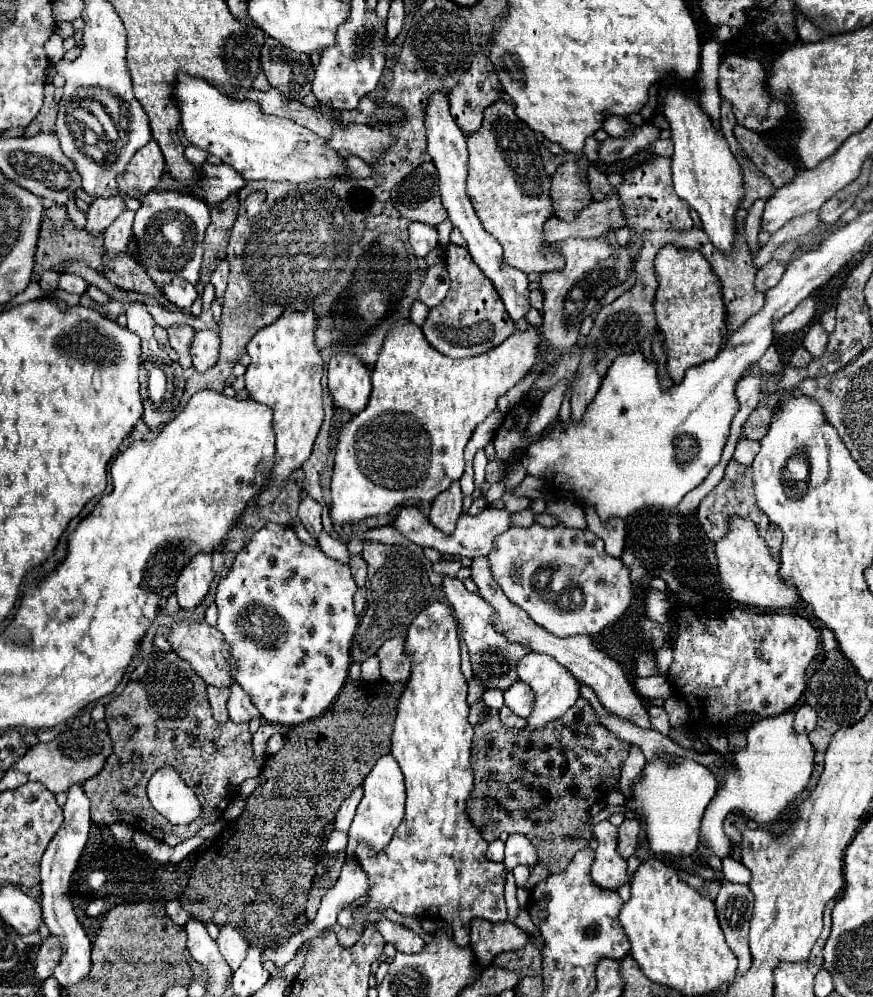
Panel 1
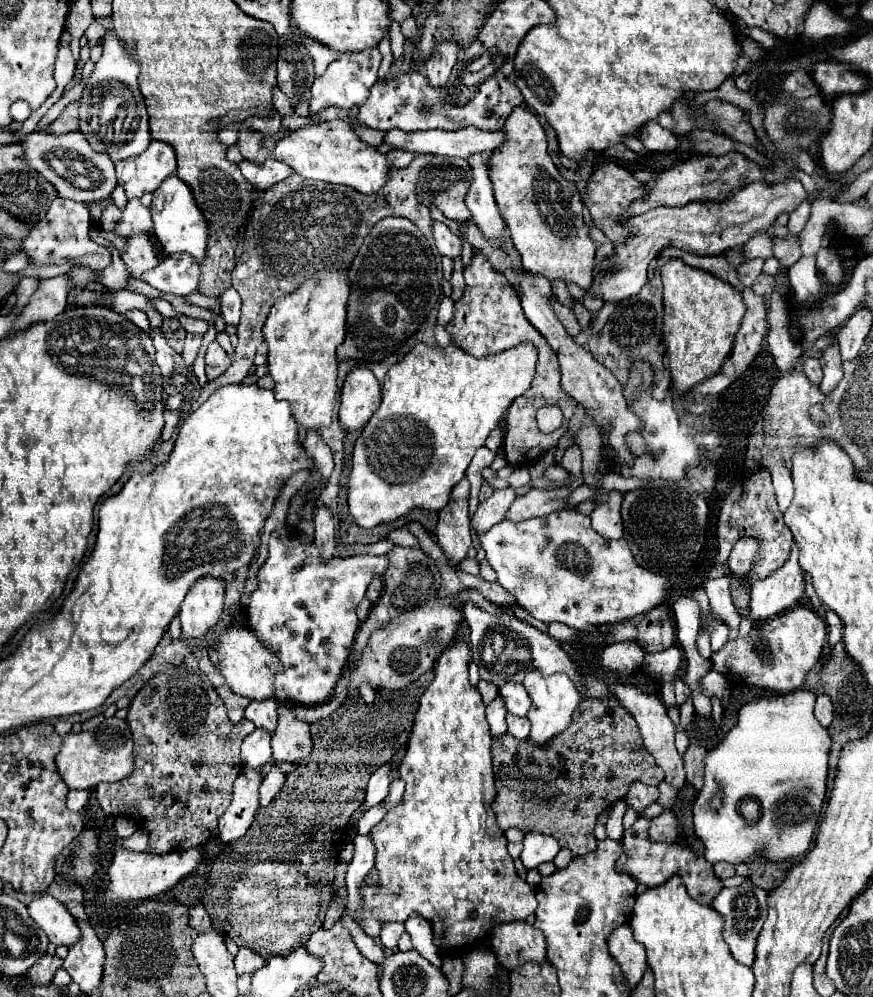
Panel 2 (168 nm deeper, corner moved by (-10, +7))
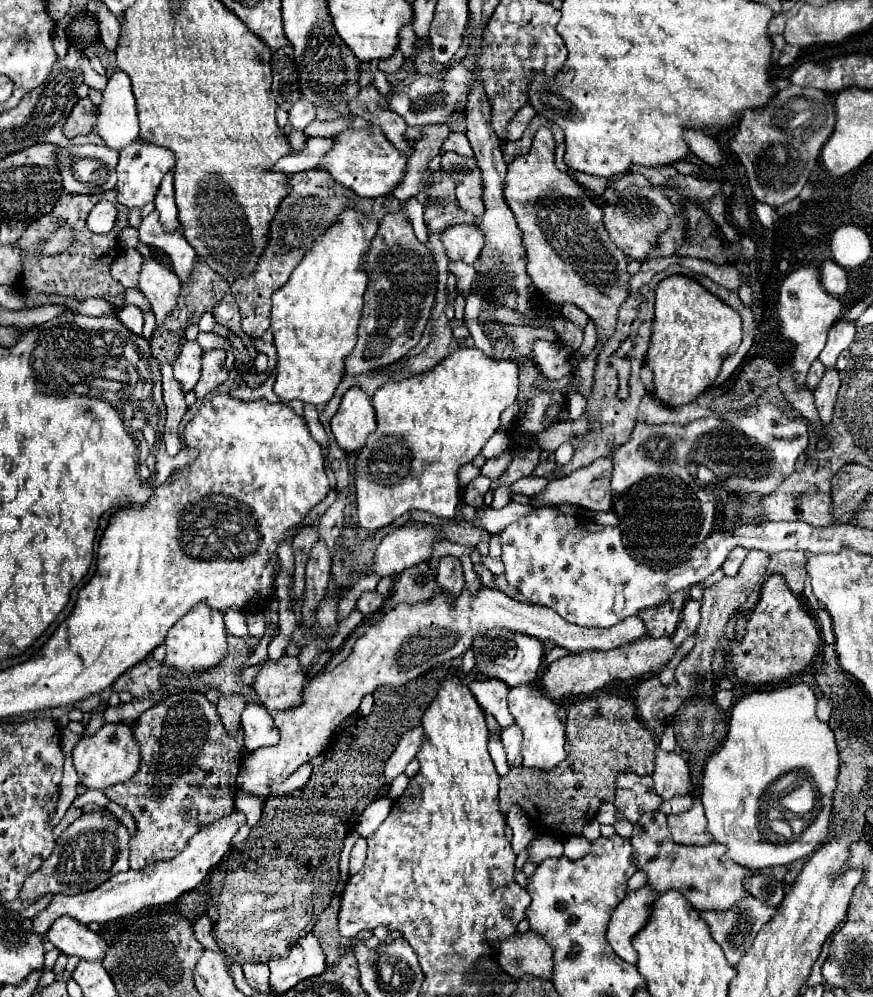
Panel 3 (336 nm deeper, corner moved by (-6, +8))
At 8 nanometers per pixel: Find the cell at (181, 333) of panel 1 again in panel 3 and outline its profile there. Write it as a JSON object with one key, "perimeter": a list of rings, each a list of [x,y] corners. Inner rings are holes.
{"perimeter":[[[186,342],[182,346],[182,352],[178,354],[176,362],[172,364],[174,378],[180,382],[184,392],[190,392],[200,378],[200,372],[202,372],[200,358],[202,358],[200,344],[198,342]]]}

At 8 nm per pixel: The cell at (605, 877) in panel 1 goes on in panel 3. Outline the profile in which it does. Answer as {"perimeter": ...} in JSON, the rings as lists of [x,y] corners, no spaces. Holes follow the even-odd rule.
{"perimeter":[[[646,812],[634,826],[632,846],[636,850],[638,870],[648,874],[648,884],[664,894],[668,890],[678,890],[692,904],[694,910],[728,910],[740,904],[748,896],[744,882],[752,876],[750,868],[736,864],[734,860],[722,860],[726,848],[722,844],[708,846],[684,846],[674,844],[666,816],[662,812]]]}

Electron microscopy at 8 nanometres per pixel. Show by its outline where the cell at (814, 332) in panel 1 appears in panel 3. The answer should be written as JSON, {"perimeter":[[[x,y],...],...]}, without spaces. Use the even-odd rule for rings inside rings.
{"perimeter":[[[826,370],[822,382],[820,382],[818,388],[814,390],[816,408],[818,408],[820,418],[822,418],[824,424],[830,424],[830,420],[832,420],[832,412],[834,412],[834,404],[836,404],[838,388],[840,388],[838,370]]]}

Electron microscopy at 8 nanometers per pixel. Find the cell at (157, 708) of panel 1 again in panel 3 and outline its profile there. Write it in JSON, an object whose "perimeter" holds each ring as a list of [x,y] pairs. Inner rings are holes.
{"perimeter":[[[178,692],[170,694],[166,700],[148,708],[132,726],[134,736],[140,744],[142,764],[132,780],[108,788],[104,794],[124,806],[136,818],[138,832],[130,840],[130,868],[140,870],[152,862],[170,860],[184,850],[186,842],[204,826],[222,816],[228,816],[234,808],[236,774],[242,764],[242,730],[238,736],[228,736],[220,724],[216,706],[200,692]]]}

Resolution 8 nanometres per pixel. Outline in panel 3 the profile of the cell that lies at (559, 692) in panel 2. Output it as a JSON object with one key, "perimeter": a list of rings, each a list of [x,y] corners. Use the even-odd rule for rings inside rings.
{"perimeter":[[[516,686],[510,688],[508,708],[514,716],[516,726],[522,730],[522,764],[536,770],[552,770],[566,758],[564,750],[564,724],[556,716],[560,704],[546,698],[536,686]]]}

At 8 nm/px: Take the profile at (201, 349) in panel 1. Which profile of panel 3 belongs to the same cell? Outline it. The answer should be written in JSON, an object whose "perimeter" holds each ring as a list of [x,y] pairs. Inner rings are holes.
{"perimeter":[[[210,350],[202,356],[202,376],[194,388],[196,398],[204,400],[214,388],[218,388],[222,382],[226,382],[228,372],[224,368],[226,352],[224,350]]]}

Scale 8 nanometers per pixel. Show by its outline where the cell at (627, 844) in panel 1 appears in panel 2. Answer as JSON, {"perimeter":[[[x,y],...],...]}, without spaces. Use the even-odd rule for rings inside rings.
{"perimeter":[[[664,811],[662,815],[652,819],[652,825],[648,829],[650,841],[666,841],[666,843],[674,843],[680,835],[678,823],[674,819],[672,811]]]}

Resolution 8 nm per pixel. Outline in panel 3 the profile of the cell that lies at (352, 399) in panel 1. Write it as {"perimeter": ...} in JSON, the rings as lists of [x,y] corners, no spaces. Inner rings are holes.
{"perimeter":[[[358,386],[350,388],[332,418],[332,434],[344,452],[364,448],[366,438],[376,430],[376,418],[370,398]]]}

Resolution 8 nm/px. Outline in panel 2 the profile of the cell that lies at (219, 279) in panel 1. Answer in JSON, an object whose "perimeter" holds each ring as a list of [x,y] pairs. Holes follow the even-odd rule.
{"perimeter":[[[234,287],[226,289],[222,295],[220,295],[220,309],[222,309],[222,317],[228,325],[238,325],[238,319],[240,319],[240,295],[236,293]]]}

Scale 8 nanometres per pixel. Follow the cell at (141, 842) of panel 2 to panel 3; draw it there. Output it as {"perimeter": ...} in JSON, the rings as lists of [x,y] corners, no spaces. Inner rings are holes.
{"perimeter":[[[108,810],[82,814],[56,840],[52,856],[36,870],[20,890],[20,900],[32,900],[46,894],[80,894],[104,884],[110,874],[126,870],[126,826]]]}

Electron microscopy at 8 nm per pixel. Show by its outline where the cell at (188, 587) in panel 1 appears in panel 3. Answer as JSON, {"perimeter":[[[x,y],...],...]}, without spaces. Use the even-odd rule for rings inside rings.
{"perimeter":[[[200,602],[192,612],[188,612],[186,616],[182,616],[168,630],[168,636],[166,636],[164,644],[166,644],[166,656],[164,656],[162,664],[168,666],[168,668],[174,668],[180,674],[194,676],[194,674],[202,674],[206,670],[216,668],[218,664],[222,664],[222,660],[228,654],[222,614],[214,612],[204,602]]]}

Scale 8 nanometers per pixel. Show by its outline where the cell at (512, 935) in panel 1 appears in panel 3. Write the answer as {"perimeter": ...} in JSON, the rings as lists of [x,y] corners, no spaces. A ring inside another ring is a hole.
{"perimeter":[[[534,932],[516,934],[500,944],[498,964],[512,978],[530,974],[542,980],[550,980],[554,966],[552,948],[544,942],[542,936]]]}

